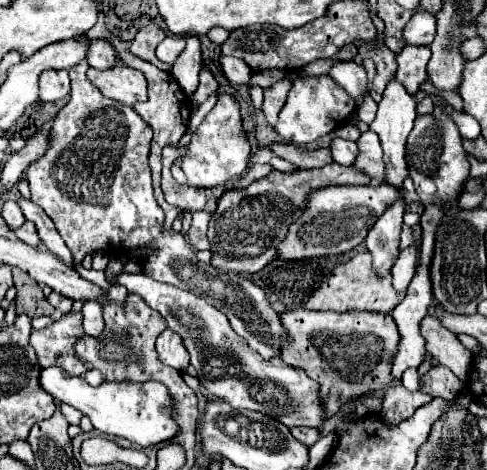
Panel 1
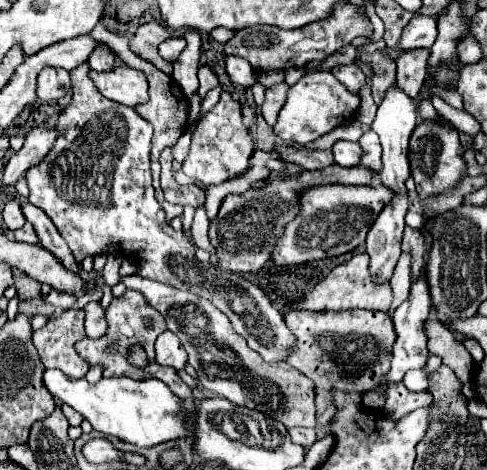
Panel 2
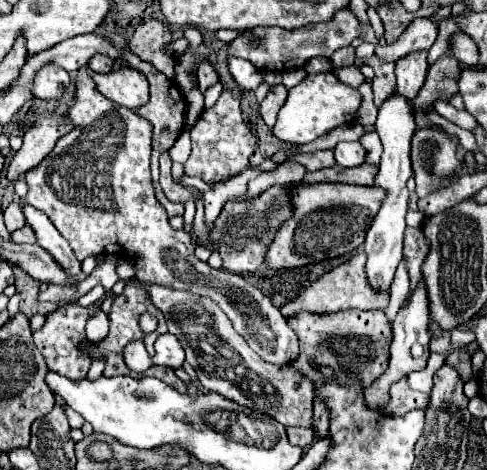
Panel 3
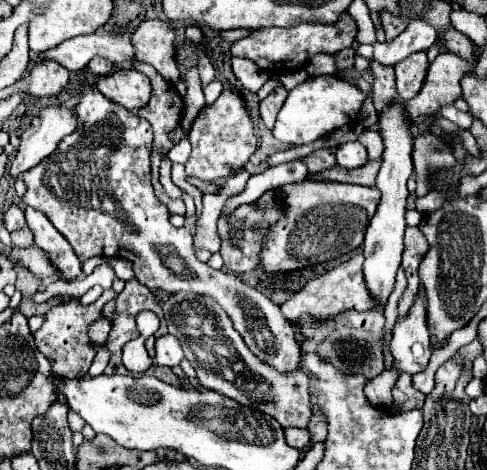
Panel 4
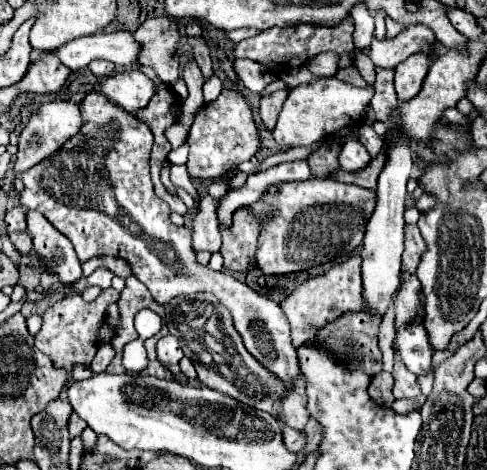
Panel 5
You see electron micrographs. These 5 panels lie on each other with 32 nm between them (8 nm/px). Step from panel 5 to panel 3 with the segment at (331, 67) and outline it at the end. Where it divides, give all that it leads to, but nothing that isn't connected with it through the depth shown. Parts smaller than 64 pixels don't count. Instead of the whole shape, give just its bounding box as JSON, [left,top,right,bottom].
[304,58,332,74]

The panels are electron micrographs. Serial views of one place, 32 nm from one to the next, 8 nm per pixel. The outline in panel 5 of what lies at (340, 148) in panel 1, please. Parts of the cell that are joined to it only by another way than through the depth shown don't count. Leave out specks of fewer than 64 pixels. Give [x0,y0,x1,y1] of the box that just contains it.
[338,140,370,172]

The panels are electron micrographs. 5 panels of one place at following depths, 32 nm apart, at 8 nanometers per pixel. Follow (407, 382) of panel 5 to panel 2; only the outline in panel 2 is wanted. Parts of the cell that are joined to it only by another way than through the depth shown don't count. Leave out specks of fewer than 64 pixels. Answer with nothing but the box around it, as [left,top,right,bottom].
[382,382,432,420]

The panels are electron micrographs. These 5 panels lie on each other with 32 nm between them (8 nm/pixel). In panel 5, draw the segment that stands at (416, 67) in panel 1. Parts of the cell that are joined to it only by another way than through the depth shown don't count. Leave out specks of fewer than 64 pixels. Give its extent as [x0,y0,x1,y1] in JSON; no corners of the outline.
[396,52,430,102]

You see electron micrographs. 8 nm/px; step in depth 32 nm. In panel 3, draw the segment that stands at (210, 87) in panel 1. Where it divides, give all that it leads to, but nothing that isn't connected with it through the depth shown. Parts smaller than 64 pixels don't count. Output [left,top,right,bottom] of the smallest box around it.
[196,62,218,94]

